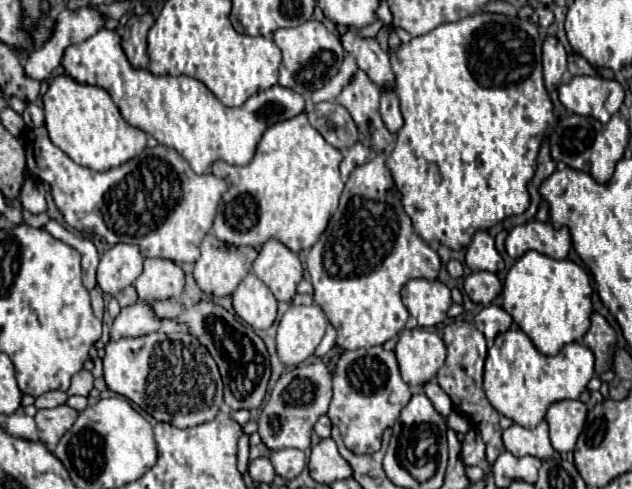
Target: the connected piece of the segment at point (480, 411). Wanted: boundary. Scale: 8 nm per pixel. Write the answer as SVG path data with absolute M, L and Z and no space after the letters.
M451 322L443 330L443 340L447 346L447 360L445 360L445 368L437 372L437 382L451 396L455 410L467 416L477 426L477 430L481 432L487 444L487 462L493 464L495 458L505 450L505 446L501 440L503 428L499 426L499 412L489 404L483 392L483 362L487 356L485 336L469 322Z

